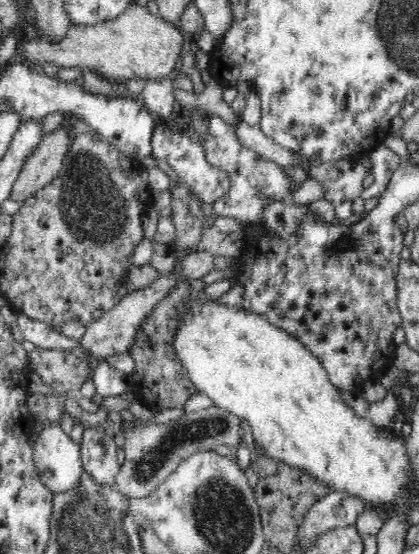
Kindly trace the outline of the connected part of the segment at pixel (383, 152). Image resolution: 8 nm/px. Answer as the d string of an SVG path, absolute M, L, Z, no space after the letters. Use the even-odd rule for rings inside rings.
M385 145L377 147L375 151L371 151L368 155L373 173L374 181L368 187L361 191L359 195L363 200L369 198L379 198L380 194L387 188L393 170L399 168L399 156Z

